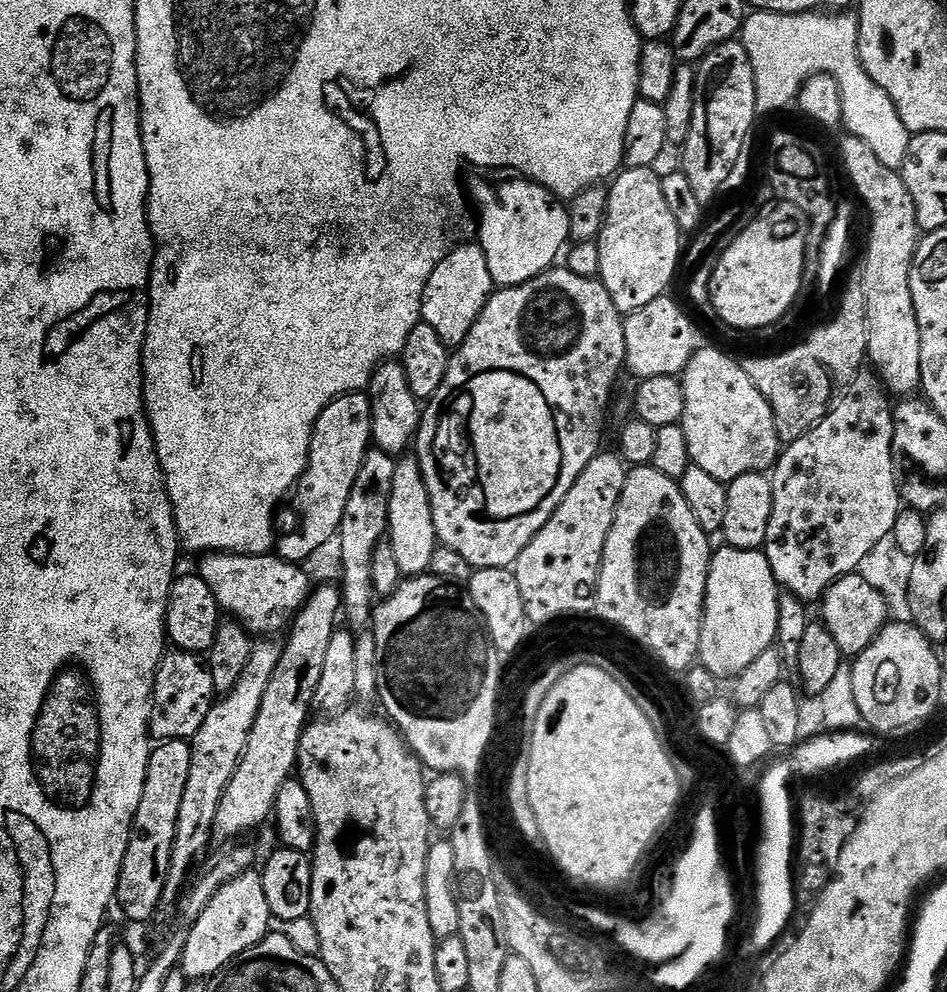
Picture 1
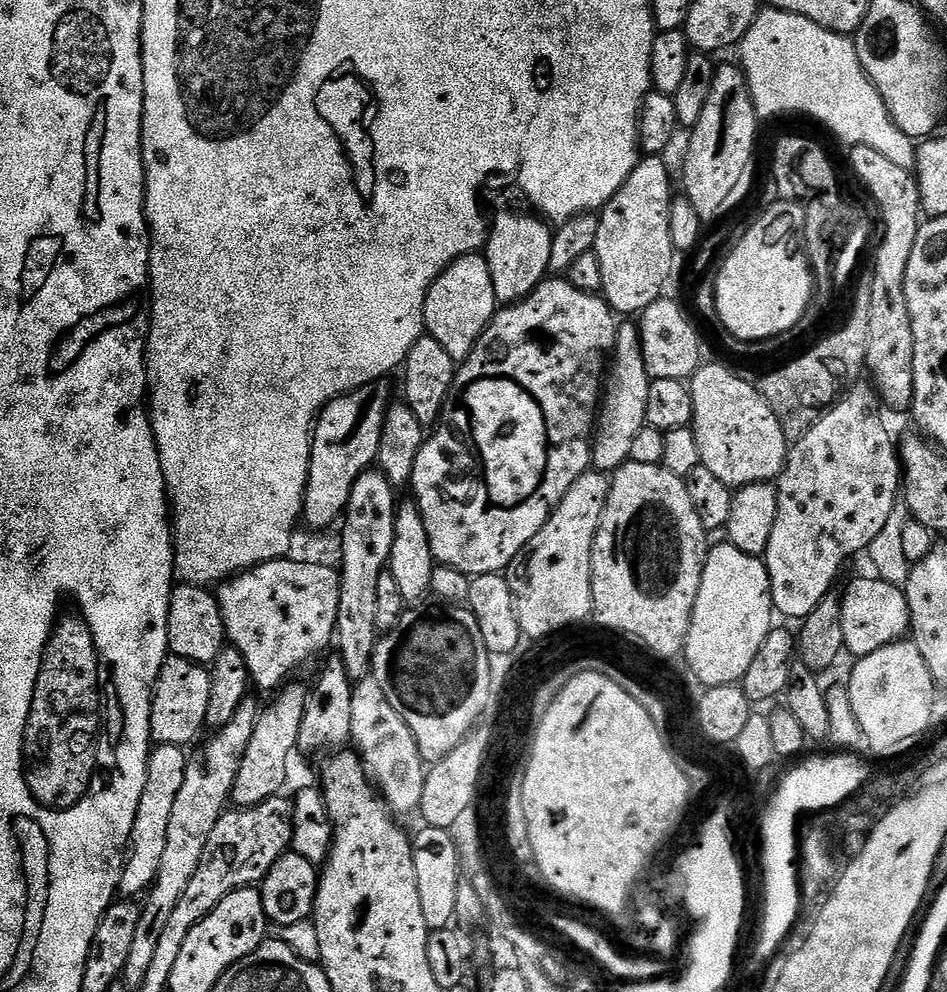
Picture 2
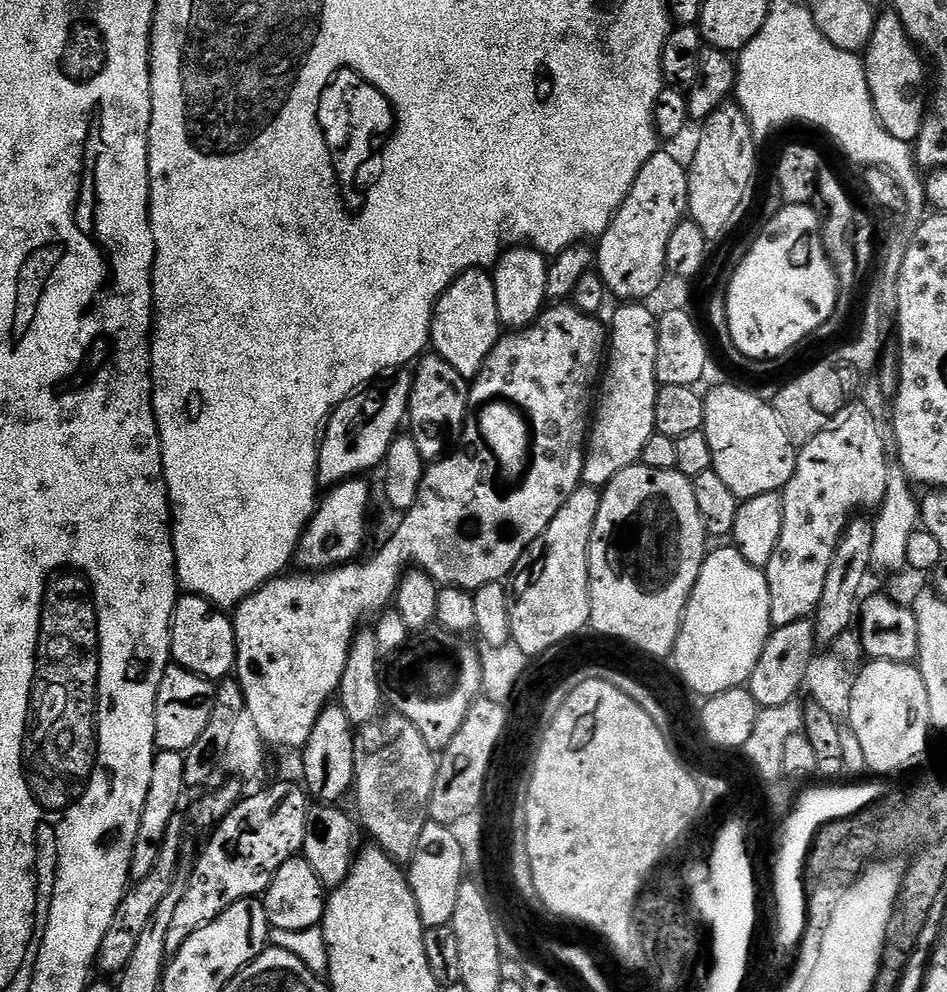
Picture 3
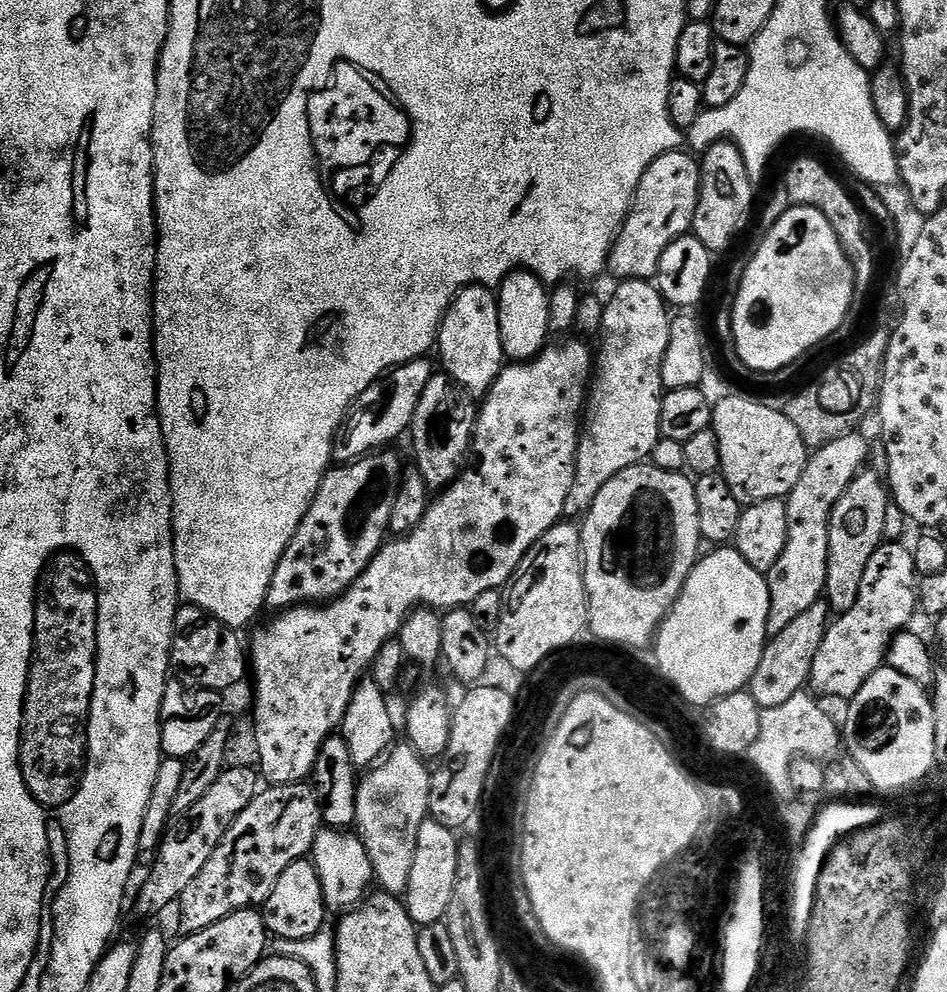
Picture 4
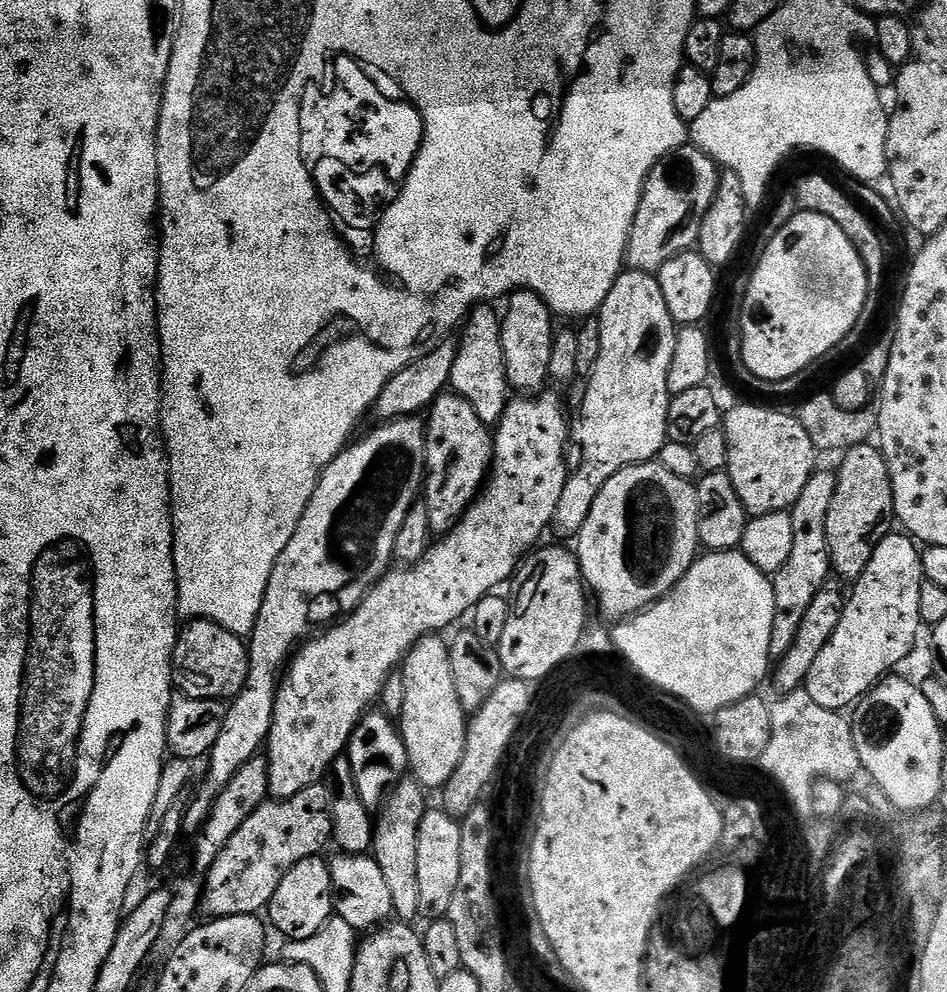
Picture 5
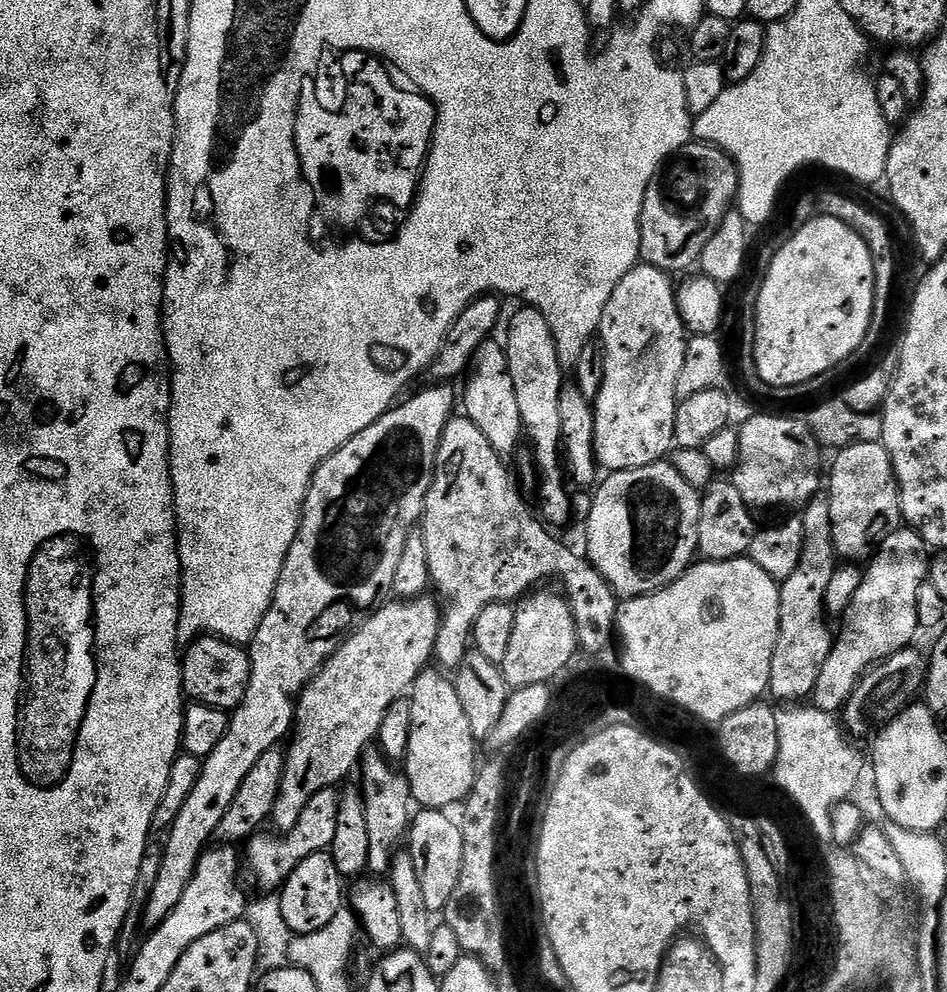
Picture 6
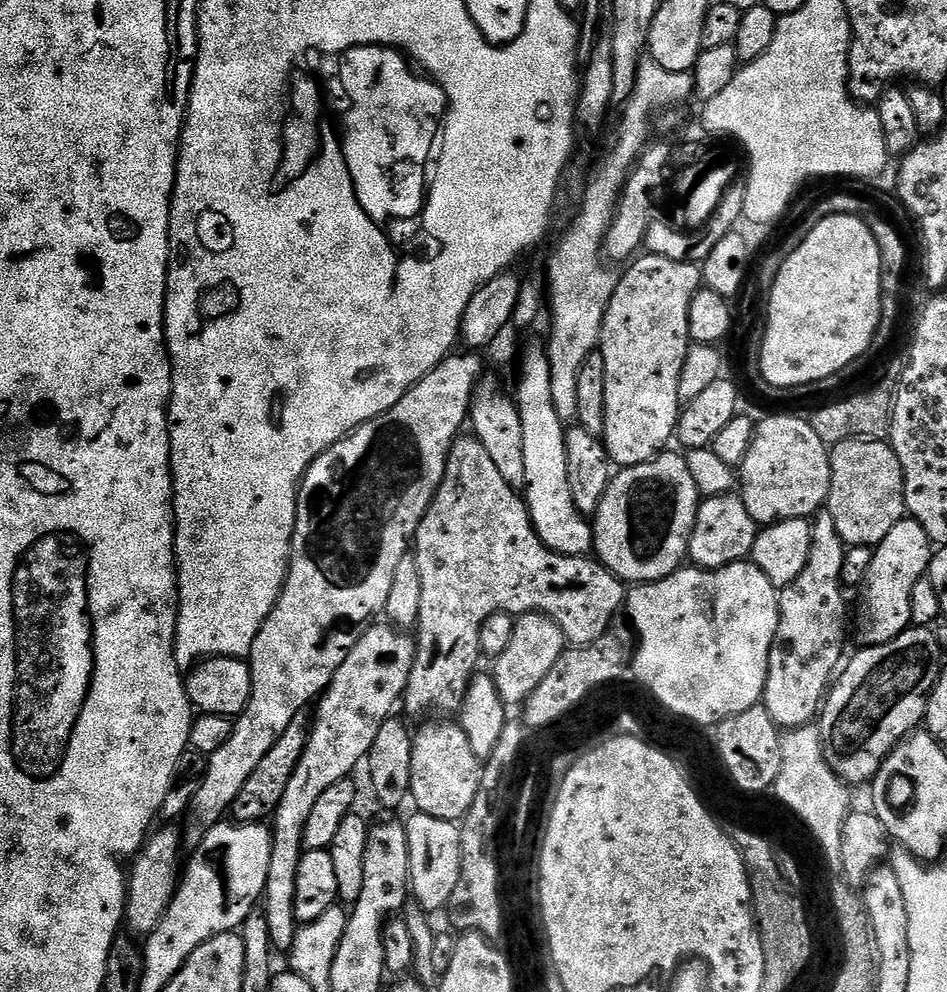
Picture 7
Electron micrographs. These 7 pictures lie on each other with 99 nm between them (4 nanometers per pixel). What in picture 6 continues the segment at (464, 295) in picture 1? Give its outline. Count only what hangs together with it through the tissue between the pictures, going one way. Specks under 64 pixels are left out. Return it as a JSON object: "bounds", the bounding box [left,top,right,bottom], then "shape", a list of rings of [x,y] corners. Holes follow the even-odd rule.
{"bounds":[462,338,525,458],"shape":[[[493,338],[478,346],[463,381],[462,412],[474,422],[474,426],[478,426],[478,430],[482,430],[482,434],[486,434],[490,446],[494,446],[498,455],[511,458],[520,444],[520,438],[525,435],[525,430],[522,416],[518,412],[513,379],[508,373],[505,345],[501,341],[499,344],[498,340]]]}

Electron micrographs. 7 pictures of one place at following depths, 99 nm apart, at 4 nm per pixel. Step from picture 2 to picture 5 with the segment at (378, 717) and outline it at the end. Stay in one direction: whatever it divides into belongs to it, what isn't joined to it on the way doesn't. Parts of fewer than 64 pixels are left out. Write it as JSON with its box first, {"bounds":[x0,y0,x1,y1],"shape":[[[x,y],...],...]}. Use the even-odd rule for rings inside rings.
{"bounds":[370,780,426,922],"shape":[[[401,780],[385,796],[383,804],[378,809],[380,817],[375,817],[372,829],[370,854],[378,862],[378,870],[382,870],[386,886],[390,890],[393,913],[404,922],[415,921],[415,916],[421,915],[422,912],[418,894],[418,830],[426,811],[424,796],[425,789],[415,780]]]}

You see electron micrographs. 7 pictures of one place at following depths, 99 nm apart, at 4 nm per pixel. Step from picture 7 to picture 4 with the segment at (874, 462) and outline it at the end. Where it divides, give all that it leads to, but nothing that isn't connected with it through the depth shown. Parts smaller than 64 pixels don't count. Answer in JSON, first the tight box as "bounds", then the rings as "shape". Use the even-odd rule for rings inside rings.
{"bounds":[825,468,890,615],"shape":[[[866,468],[846,488],[846,493],[835,504],[828,523],[830,546],[827,547],[825,601],[829,609],[840,615],[850,610],[858,600],[863,571],[873,557],[874,550],[884,542],[884,520],[890,505],[890,494],[884,480]]]}

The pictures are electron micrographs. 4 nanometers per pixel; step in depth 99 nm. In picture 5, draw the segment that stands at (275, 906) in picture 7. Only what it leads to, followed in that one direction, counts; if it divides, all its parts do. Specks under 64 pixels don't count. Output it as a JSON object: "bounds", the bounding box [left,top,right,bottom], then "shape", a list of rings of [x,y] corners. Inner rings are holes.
{"bounds":[266,390,570,800],"shape":[[[549,390],[541,391],[539,394],[533,395],[531,398],[520,398],[524,400],[509,399],[508,404],[504,407],[504,413],[500,419],[500,423],[495,425],[494,439],[492,442],[492,467],[490,475],[487,477],[486,483],[483,485],[482,491],[477,495],[476,499],[468,505],[468,509],[464,515],[439,537],[437,542],[429,543],[428,548],[424,551],[416,564],[400,566],[395,570],[389,570],[384,576],[376,581],[368,590],[367,596],[354,609],[353,612],[347,613],[343,617],[344,620],[333,623],[327,629],[325,636],[317,635],[315,638],[309,639],[307,642],[299,645],[298,651],[293,655],[290,663],[286,668],[286,675],[281,679],[276,689],[276,701],[274,702],[272,725],[270,726],[270,734],[266,741],[266,755],[268,758],[268,794],[271,799],[285,800],[286,798],[294,798],[294,794],[298,794],[302,790],[306,790],[306,786],[314,786],[321,783],[327,777],[328,768],[334,762],[334,758],[345,755],[348,747],[348,739],[354,730],[354,726],[358,726],[358,722],[364,717],[365,712],[369,711],[379,701],[380,691],[386,682],[389,674],[397,671],[401,667],[402,661],[423,636],[439,633],[440,628],[448,628],[455,622],[459,616],[467,617],[471,613],[472,608],[480,601],[483,596],[495,593],[496,588],[503,580],[508,580],[519,569],[523,559],[529,552],[537,547],[539,538],[543,532],[549,531],[552,519],[554,518],[554,510],[558,510],[558,498],[562,498],[562,490],[566,486],[570,475],[569,465],[564,465],[564,451],[568,448],[568,416],[564,413],[564,404]]]}

